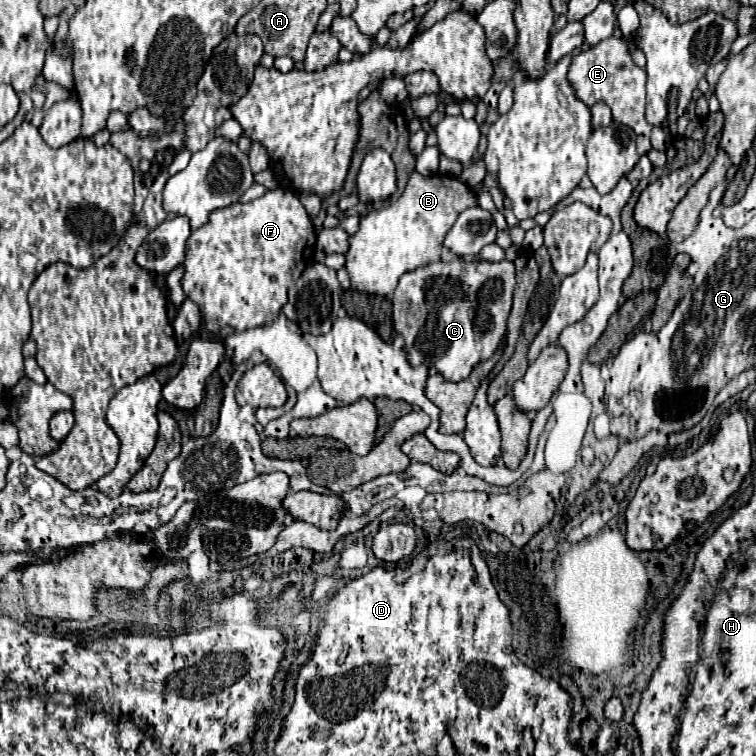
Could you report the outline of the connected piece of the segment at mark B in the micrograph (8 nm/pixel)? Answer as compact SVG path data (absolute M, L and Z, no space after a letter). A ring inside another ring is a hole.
M413 172L405 192L379 210L365 214L361 218L359 232L349 238L351 248L347 252L345 268L351 276L351 284L365 294L391 297L397 288L397 280L405 272L441 260L445 234L451 230L457 216L475 204L475 192L459 178L441 174L423 176Z

